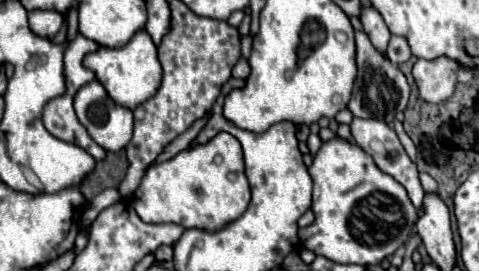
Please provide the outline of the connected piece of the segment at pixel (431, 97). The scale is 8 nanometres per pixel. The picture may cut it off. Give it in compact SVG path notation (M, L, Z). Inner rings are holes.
M419 58L411 70L419 98L431 104L445 102L447 98L451 98L457 86L459 68L461 68L459 62L451 58L435 58L435 60Z

